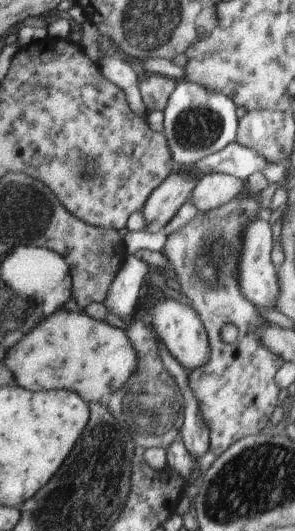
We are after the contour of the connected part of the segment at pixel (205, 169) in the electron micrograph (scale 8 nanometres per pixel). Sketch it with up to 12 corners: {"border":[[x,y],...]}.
{"border":[[236,140],[189,165],[201,180],[221,173],[247,179],[268,167]]}

